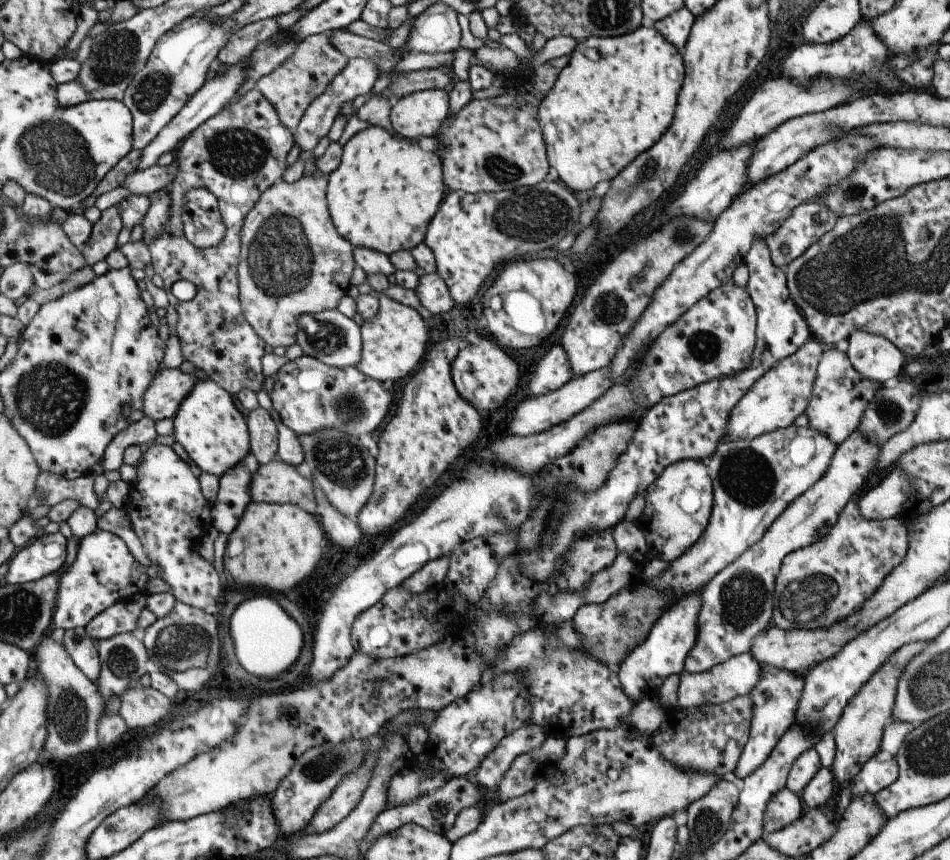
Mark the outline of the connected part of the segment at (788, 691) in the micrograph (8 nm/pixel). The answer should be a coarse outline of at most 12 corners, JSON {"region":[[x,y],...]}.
{"region":[[758,663],[748,692],[748,739],[732,779],[769,756],[794,722],[804,685],[785,669]]}

